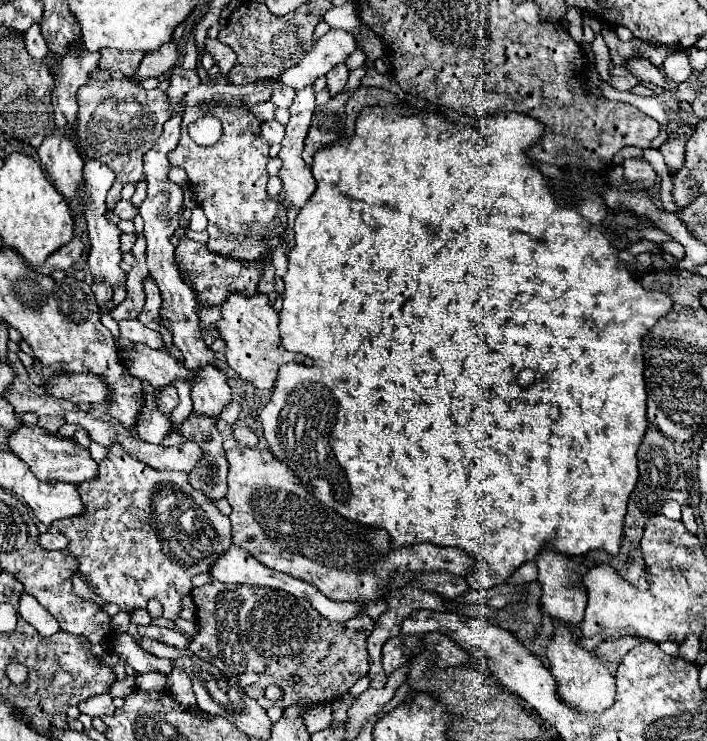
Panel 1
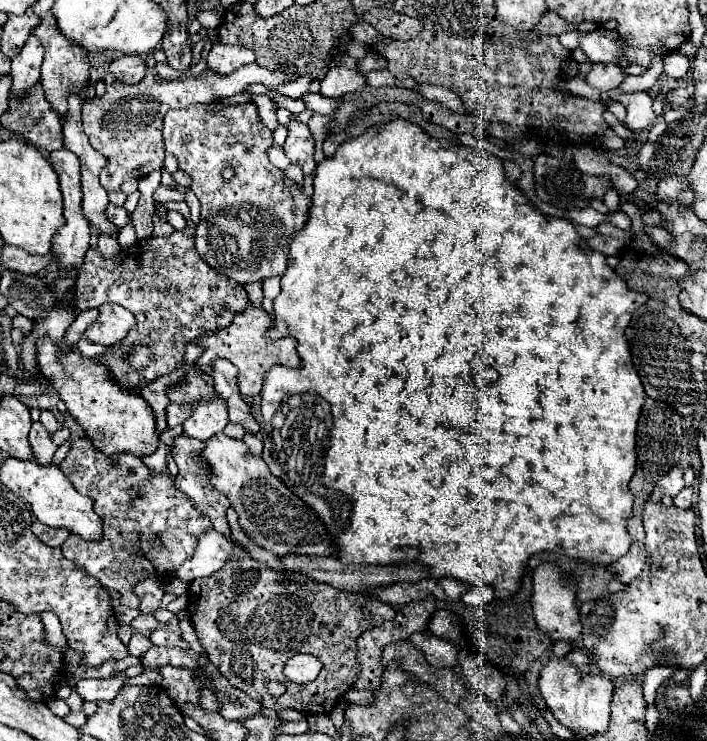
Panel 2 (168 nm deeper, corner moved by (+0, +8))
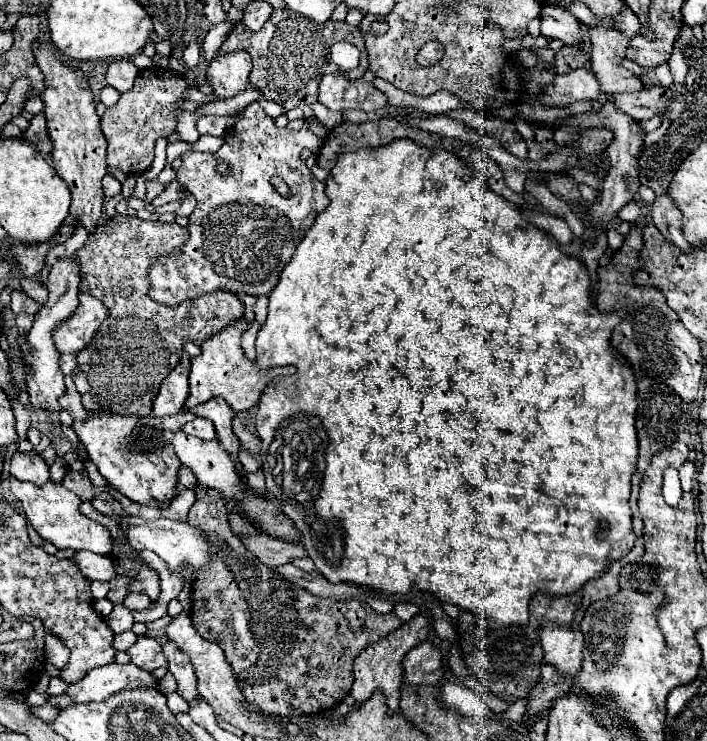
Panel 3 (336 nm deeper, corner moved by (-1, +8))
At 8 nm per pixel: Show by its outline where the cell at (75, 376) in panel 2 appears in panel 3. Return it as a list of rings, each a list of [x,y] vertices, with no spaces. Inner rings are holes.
[[[88,416],[84,422],[74,422],[72,428],[78,434],[80,442],[86,446],[90,460],[98,466],[98,472],[106,478],[110,486],[114,486],[122,496],[136,504],[152,506],[152,508],[168,508],[170,502],[178,496],[178,470],[180,460],[170,452],[170,448],[156,448],[154,452],[126,452],[126,436],[138,428],[138,416]]]

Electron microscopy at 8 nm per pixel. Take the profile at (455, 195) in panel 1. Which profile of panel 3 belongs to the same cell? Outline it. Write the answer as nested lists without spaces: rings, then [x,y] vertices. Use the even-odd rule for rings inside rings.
[[[394,140],[388,146],[374,148],[374,150],[356,150],[354,154],[340,154],[336,166],[330,170],[330,178],[326,180],[326,196],[330,196],[330,206],[322,210],[312,228],[306,232],[304,240],[298,244],[292,260],[280,274],[278,286],[268,294],[268,318],[258,332],[256,338],[256,364],[262,368],[268,366],[298,366],[298,372],[288,378],[276,378],[270,386],[266,386],[264,394],[258,402],[256,414],[256,432],[262,440],[262,470],[266,476],[268,492],[282,502],[282,512],[286,518],[292,520],[296,530],[300,532],[300,544],[316,564],[316,570],[330,582],[330,584],[358,584],[366,590],[374,590],[378,596],[394,596],[394,594],[408,594],[412,590],[430,592],[440,602],[450,602],[460,606],[462,610],[474,612],[476,616],[488,622],[488,630],[498,630],[502,626],[512,624],[526,624],[528,618],[528,602],[534,594],[546,592],[546,596],[568,596],[578,592],[588,580],[598,578],[614,560],[628,554],[636,542],[636,534],[632,532],[632,510],[628,506],[630,498],[630,478],[636,470],[638,459],[638,438],[634,428],[634,414],[636,414],[636,388],[634,376],[630,376],[630,368],[622,364],[620,354],[610,346],[610,332],[616,324],[622,322],[622,312],[602,314],[594,300],[590,298],[590,276],[584,264],[572,256],[560,252],[556,240],[550,240],[548,234],[538,230],[532,223],[526,222],[522,210],[506,204],[500,196],[484,196],[484,178],[476,174],[472,168],[466,168],[458,156],[450,156],[450,152],[442,150],[426,150],[412,140]],[[340,526],[340,530],[338,530]],[[588,558],[588,560],[586,560]],[[556,582],[556,590],[548,590],[548,584]]]

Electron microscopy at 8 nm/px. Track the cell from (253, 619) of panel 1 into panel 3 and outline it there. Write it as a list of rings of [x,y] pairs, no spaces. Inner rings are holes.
[[[204,488],[204,490],[198,490],[196,492],[196,504],[190,508],[190,514],[188,514],[188,524],[192,524],[194,528],[198,528],[200,532],[204,532],[208,536],[208,546],[210,546],[210,562],[206,568],[200,568],[196,572],[196,580],[194,580],[194,598],[204,598],[206,600],[206,606],[194,602],[194,612],[192,612],[192,620],[194,620],[194,628],[198,630],[198,634],[206,640],[214,640],[226,654],[226,658],[230,660],[230,666],[234,668],[236,676],[238,676],[238,684],[242,684],[242,690],[244,690],[244,696],[256,704],[258,708],[270,712],[270,714],[284,714],[284,716],[294,716],[294,714],[320,714],[324,710],[330,710],[334,706],[338,706],[344,696],[350,692],[352,688],[352,662],[354,658],[370,644],[382,640],[384,636],[388,636],[390,632],[398,630],[404,622],[396,616],[396,614],[378,614],[374,612],[366,602],[336,602],[332,598],[324,598],[324,596],[314,596],[302,588],[294,588],[294,584],[286,584],[286,580],[282,580],[280,576],[274,576],[274,572],[270,572],[268,566],[264,566],[258,558],[250,556],[246,552],[246,548],[242,548],[242,542],[232,534],[230,526],[228,526],[228,512],[226,512],[226,506],[222,504],[222,500],[218,500],[218,492],[216,490],[210,490],[210,488]]]

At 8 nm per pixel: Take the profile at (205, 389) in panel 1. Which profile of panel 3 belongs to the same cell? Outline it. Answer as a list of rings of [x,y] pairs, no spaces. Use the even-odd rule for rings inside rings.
[[[194,418],[194,420],[188,422],[182,430],[184,430],[186,434],[198,436],[198,438],[202,438],[202,440],[214,440],[214,438],[216,438],[214,426],[210,424],[210,420],[202,420],[202,418]]]

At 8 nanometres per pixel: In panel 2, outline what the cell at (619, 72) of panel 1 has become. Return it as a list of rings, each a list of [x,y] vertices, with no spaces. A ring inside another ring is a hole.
[[[593,64],[585,80],[589,86],[605,92],[605,90],[619,88],[623,78],[625,78],[623,68],[619,68],[617,64]]]

